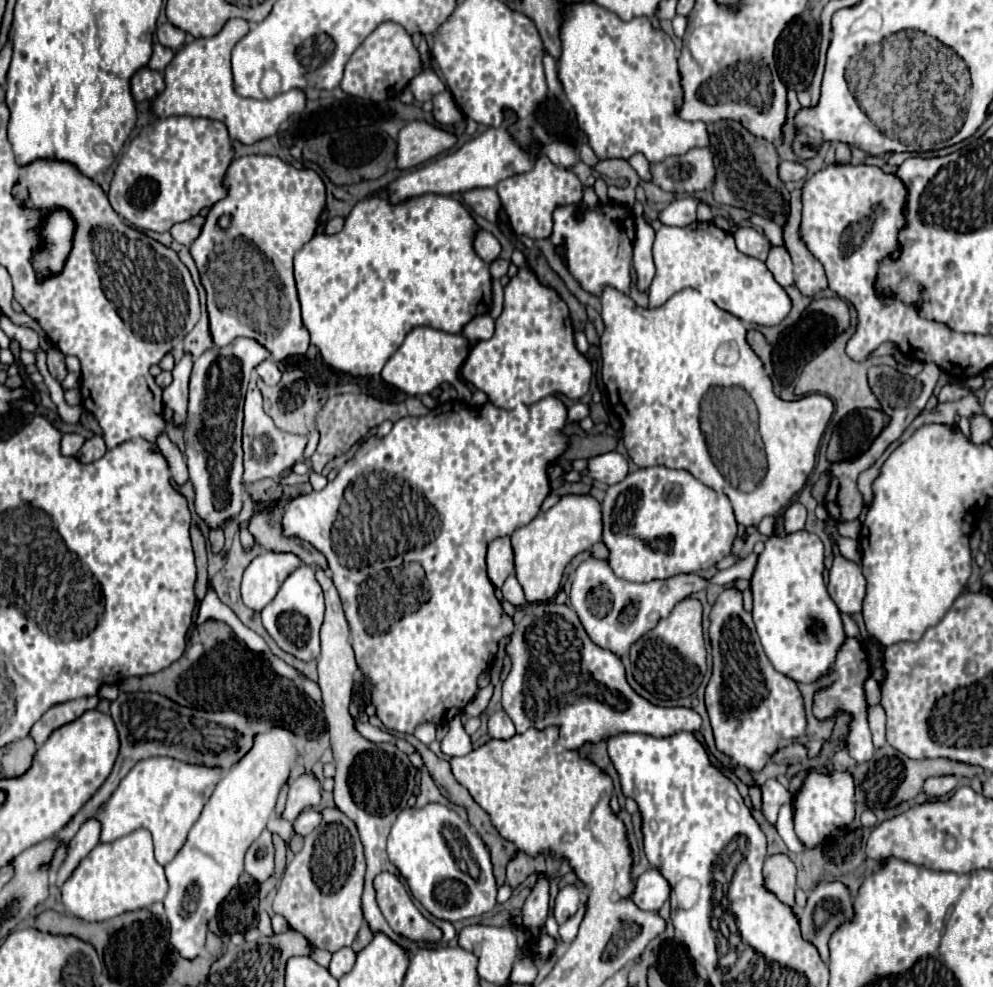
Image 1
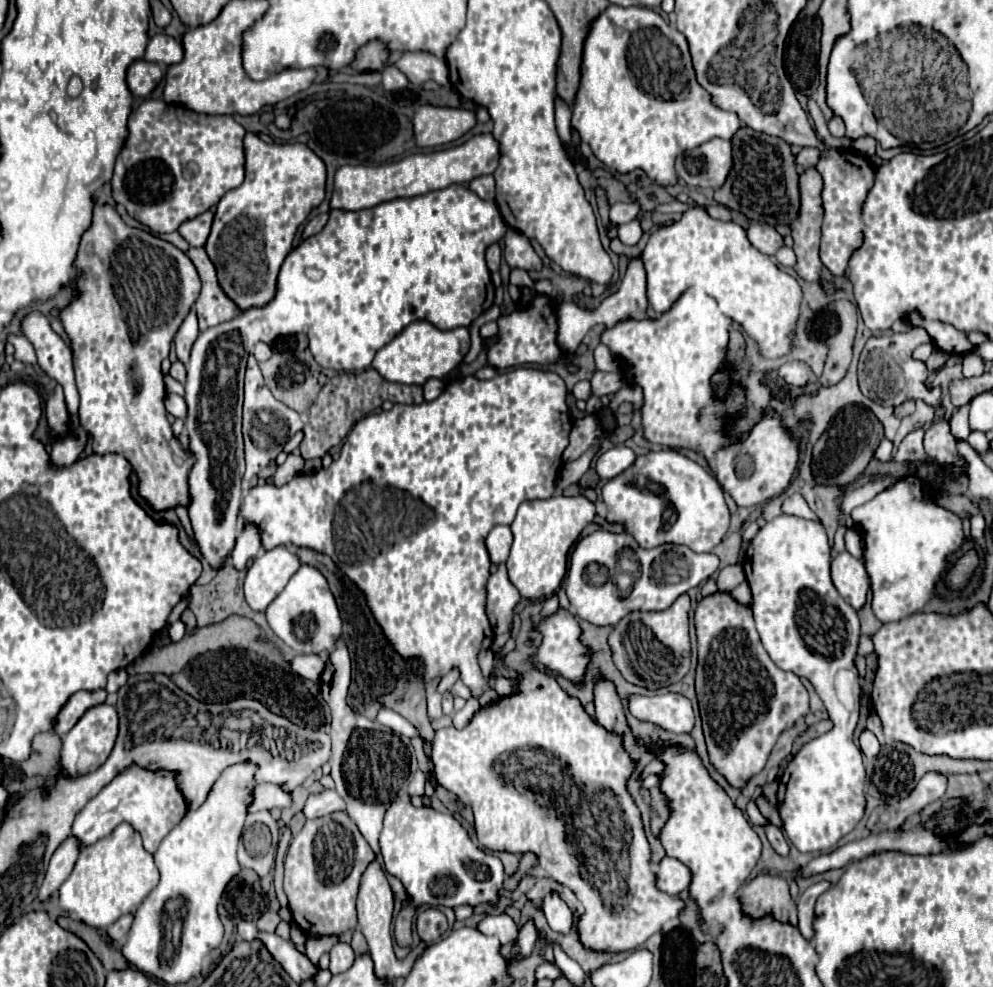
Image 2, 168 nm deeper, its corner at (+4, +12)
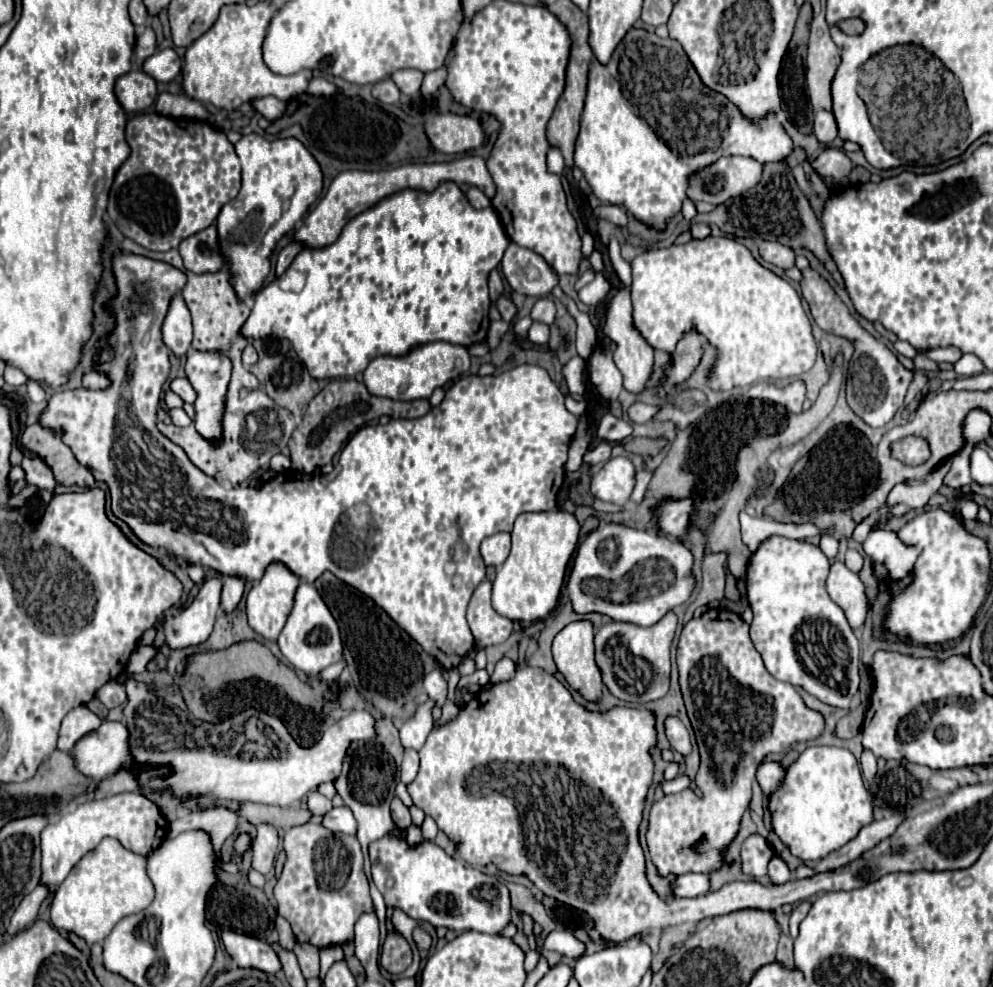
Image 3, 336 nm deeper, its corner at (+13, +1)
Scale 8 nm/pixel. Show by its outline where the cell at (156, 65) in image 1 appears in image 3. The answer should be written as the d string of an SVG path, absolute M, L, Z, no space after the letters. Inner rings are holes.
M162 49L162 51L154 53L152 57L148 57L144 61L142 69L144 69L144 73L152 75L156 81L170 83L172 79L176 79L180 75L182 61L174 49Z

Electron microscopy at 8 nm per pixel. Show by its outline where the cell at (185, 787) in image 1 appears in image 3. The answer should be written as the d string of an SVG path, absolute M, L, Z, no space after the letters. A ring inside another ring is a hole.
M120 793L102 799L84 798L74 801L66 805L58 815L50 817L48 827L44 827L44 831L40 833L40 847L42 847L40 883L48 887L52 897L60 887L60 883L70 873L70 869L88 851L92 851L104 837L114 837L126 849L146 857L150 851L160 847L160 843L166 839L166 831L168 831L168 821L162 817L158 807L138 793Z

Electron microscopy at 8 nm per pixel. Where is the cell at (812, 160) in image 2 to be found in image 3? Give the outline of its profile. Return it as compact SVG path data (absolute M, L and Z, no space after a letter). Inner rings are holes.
M828 147L822 151L820 157L816 157L816 161L812 163L812 167L824 175L824 177L834 177L834 179L842 179L846 175L850 175L852 171L852 161L850 157L842 151L842 149L834 149Z

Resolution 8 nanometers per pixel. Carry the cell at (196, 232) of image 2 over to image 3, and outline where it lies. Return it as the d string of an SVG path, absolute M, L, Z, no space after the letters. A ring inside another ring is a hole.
M216 225L184 239L180 243L180 255L184 259L184 267L192 273L216 273L226 269L226 259L218 247Z

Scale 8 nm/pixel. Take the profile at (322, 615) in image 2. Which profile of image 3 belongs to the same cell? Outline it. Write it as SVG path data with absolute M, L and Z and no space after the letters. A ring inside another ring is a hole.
M302 581L302 585L298 587L296 605L288 617L286 627L278 637L278 647L282 655L290 661L290 665L306 675L318 675L322 669L342 659L342 639L338 623L314 585Z

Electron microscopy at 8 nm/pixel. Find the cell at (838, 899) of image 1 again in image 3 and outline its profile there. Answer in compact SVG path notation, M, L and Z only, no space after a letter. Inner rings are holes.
M802 901L800 905L794 907L794 911L792 911L792 915L790 915L790 935L792 935L792 937L798 935L798 925L800 925L800 921L808 915L808 911L810 911L810 901Z

